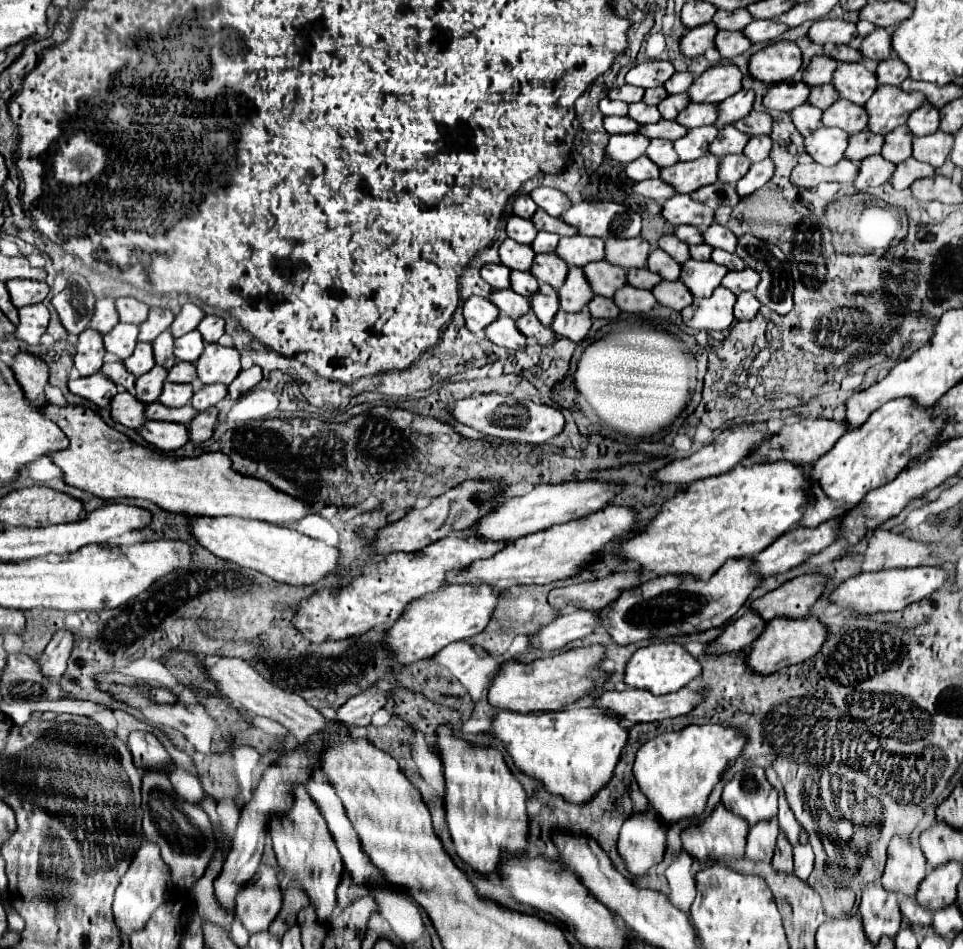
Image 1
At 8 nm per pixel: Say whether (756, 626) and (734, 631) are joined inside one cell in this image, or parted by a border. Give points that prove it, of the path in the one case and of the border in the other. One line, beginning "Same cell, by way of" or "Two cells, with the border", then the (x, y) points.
Same cell, by way of (745, 626)

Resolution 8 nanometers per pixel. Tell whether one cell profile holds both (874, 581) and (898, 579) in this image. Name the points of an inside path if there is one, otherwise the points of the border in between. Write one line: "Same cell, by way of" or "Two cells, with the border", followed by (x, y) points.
Same cell, by way of (885, 576)

